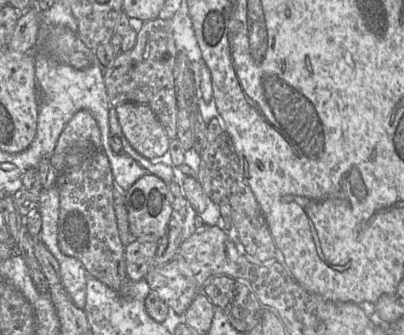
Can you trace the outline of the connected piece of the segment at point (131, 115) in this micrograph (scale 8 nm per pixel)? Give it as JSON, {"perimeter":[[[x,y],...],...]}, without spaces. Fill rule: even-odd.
{"perimeter":[[[126,102],[116,112],[124,135],[139,154],[152,160],[169,151],[171,140],[149,106]]]}

